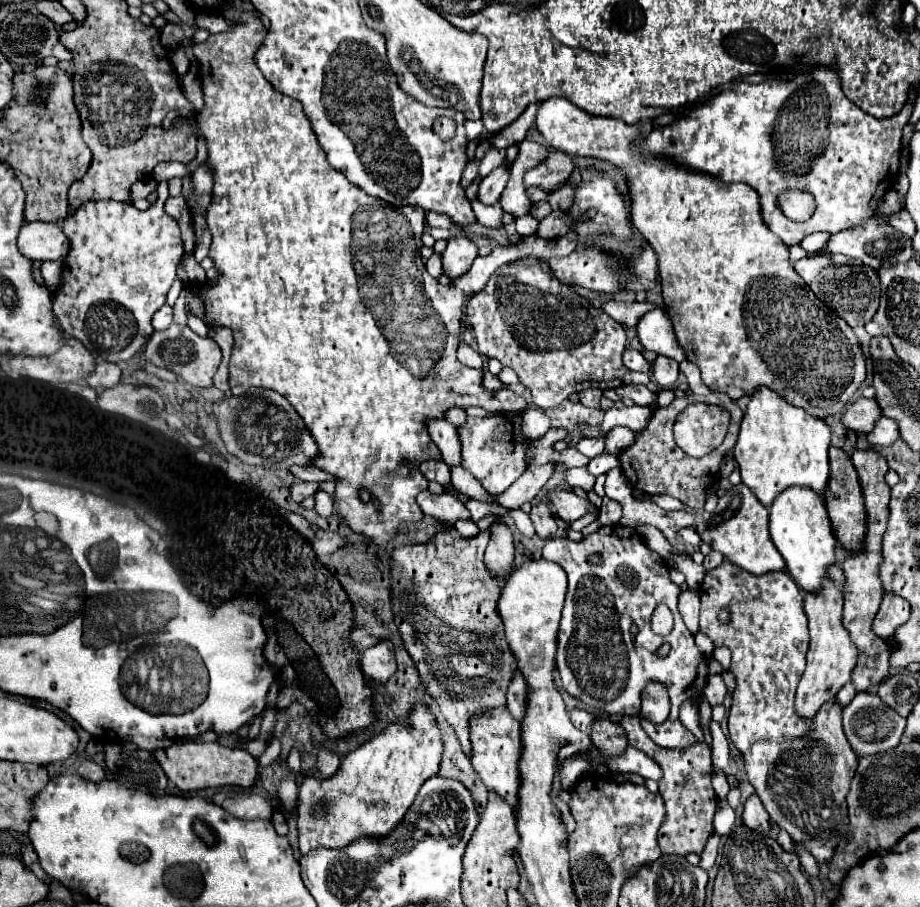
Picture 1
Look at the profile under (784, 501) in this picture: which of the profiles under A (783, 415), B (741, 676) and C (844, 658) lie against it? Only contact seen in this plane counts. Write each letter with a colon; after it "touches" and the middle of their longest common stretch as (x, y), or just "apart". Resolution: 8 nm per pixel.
A: touches (797, 485)
B: touches (795, 582)
C: touches (820, 589)

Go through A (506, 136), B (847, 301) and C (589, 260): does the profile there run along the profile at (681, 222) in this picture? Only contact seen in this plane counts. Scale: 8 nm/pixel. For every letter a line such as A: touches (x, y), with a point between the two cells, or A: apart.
A: touches (535, 114)
B: touches (819, 298)
C: touches (656, 258)

